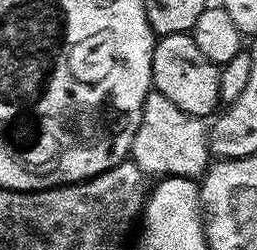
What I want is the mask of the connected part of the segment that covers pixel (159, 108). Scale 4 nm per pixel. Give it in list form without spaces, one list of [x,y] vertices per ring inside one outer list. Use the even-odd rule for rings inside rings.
[[[151,92],[144,100],[140,128],[136,128],[134,133],[129,157],[146,175],[154,177],[155,174],[158,180],[201,179],[212,162],[207,123],[196,116],[188,116],[188,112],[180,112],[172,100]]]

